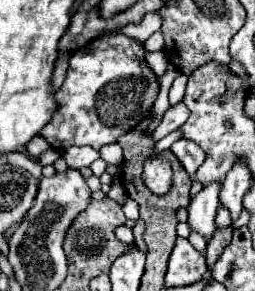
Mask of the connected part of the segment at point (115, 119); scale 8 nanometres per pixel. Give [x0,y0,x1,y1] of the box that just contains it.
[40,33,158,151]

